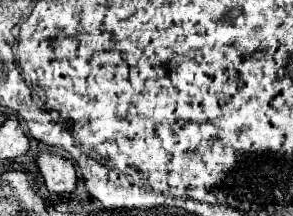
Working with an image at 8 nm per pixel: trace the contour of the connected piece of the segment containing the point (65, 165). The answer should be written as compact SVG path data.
M44 150L38 156L38 168L46 180L46 188L52 194L70 194L76 190L78 176L70 160L64 160L62 156Z

